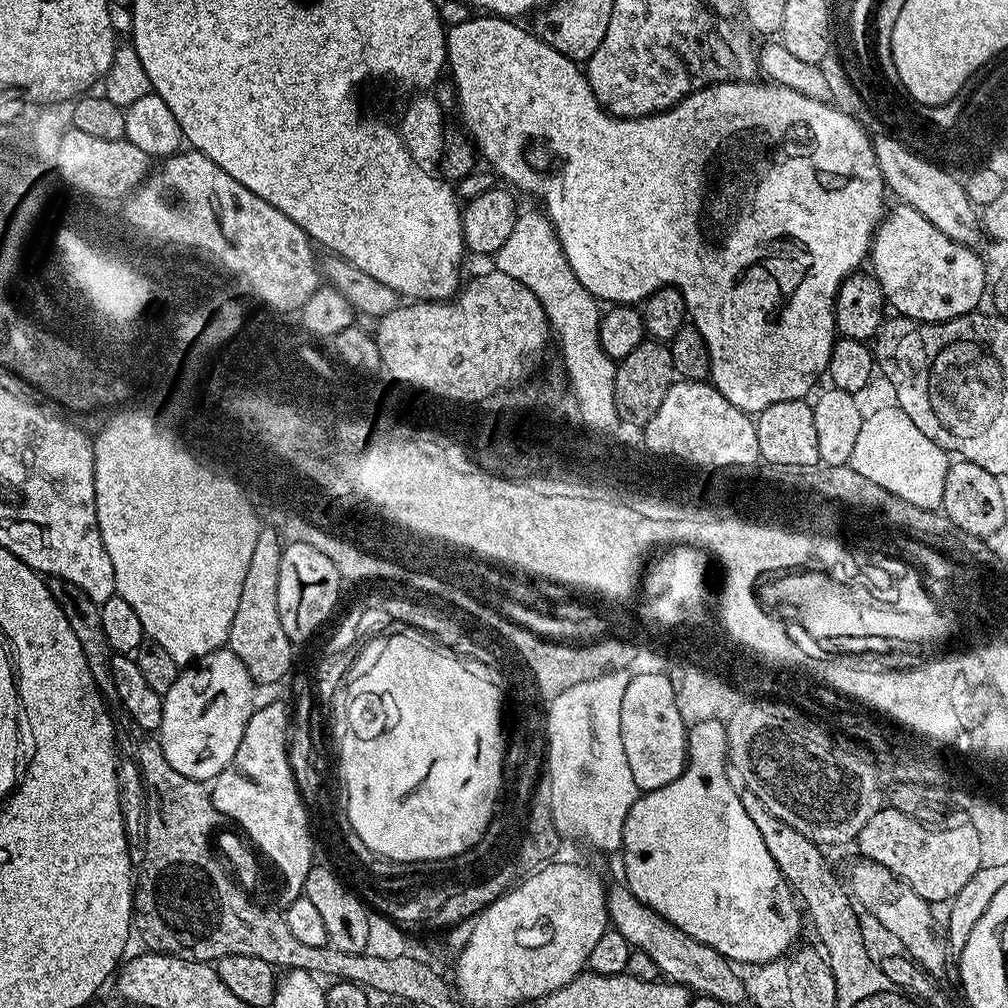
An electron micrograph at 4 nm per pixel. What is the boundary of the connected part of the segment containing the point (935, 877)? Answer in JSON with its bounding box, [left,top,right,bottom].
[854,806,986,904]

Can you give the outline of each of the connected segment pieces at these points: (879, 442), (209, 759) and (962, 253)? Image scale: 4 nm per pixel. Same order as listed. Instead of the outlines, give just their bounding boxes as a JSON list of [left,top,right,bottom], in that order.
[[850,406,950,509],[158,646,254,782],[870,203,990,322]]

